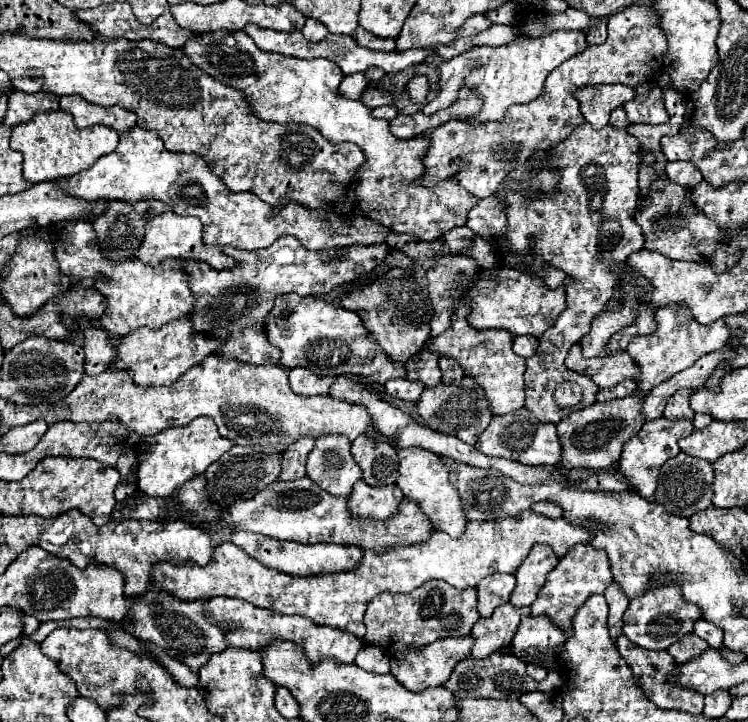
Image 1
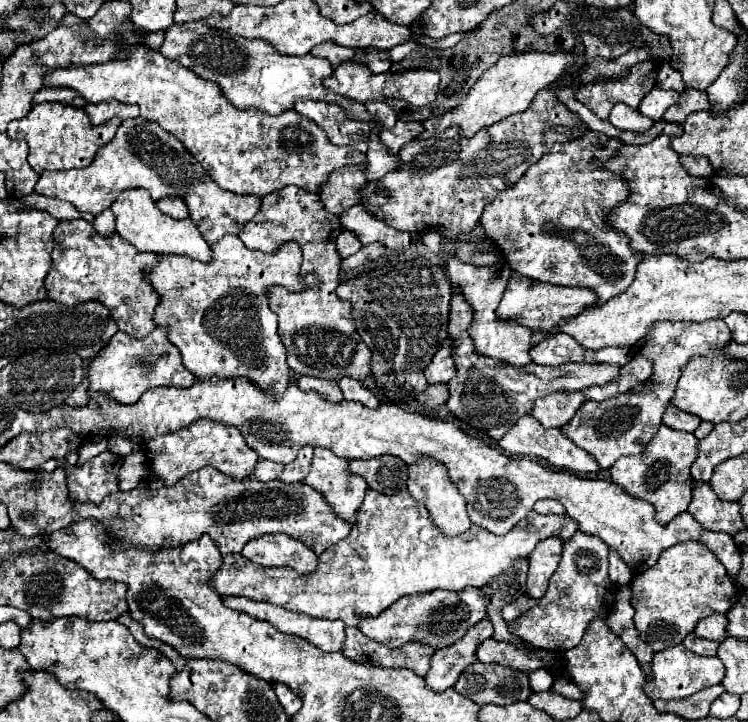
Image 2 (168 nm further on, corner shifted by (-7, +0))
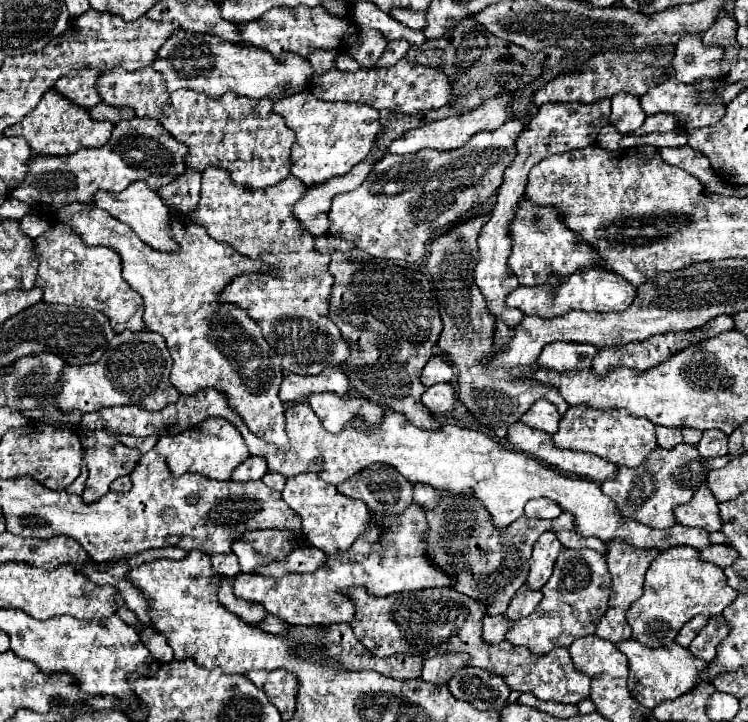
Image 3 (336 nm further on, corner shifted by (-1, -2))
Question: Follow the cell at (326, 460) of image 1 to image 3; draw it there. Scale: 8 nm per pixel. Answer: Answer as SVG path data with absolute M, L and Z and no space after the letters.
M304 472L288 478L282 490L282 500L302 518L302 536L306 536L306 540L326 556L346 552L370 524L370 512L364 502L342 496L332 484L318 478L316 472Z

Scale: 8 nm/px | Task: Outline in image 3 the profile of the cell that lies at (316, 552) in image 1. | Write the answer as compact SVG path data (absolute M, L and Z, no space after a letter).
M250 530L242 534L242 540L234 542L234 554L240 560L240 568L250 572L262 564L284 560L296 546L296 534L288 530Z

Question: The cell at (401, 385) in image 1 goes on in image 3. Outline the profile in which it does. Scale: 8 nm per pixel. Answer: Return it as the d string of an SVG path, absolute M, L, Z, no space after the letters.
M434 384L424 392L422 402L432 414L444 414L454 408L456 388L452 390L452 384Z

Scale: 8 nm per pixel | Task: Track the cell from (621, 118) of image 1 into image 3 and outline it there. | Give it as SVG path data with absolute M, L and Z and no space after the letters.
M614 94L612 96L612 114L610 114L610 124L616 126L618 132L628 134L630 130L638 130L644 122L646 114L642 114L640 102L632 94Z

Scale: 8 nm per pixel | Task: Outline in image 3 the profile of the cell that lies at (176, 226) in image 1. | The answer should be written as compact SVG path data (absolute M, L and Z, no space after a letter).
M134 182L134 184L130 184L126 190L118 192L118 194L108 192L108 190L98 190L98 194L94 194L94 206L106 210L112 218L128 224L138 234L138 238L142 242L146 242L148 246L152 246L156 250L162 250L162 252L178 248L178 244L170 238L170 228L166 228L170 210L164 204L164 200L160 198L158 190L146 186L146 182Z

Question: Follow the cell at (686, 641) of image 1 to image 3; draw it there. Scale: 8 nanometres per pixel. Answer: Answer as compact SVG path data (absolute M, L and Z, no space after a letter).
M722 614L718 616L710 616L708 624L700 630L700 634L692 640L690 644L690 652L700 658L710 662L716 654L716 646L730 634L730 626L726 622L726 618L722 618Z

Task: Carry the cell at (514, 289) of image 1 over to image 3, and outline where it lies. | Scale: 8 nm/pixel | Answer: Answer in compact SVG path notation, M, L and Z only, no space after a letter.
M582 268L582 270L574 272L572 276L568 276L560 284L558 292L552 292L552 288L548 284L534 286L534 288L520 286L506 298L506 304L512 308L520 308L524 314L536 314L536 316L552 318L558 314L566 314L570 310L622 312L630 306L630 302L634 300L634 294L636 294L636 286L626 282L626 278L622 278L610 270L604 270L604 268Z

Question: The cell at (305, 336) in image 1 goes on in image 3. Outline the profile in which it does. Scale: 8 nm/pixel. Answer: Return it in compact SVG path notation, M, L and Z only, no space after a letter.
M208 166L202 172L202 190L200 202L196 210L192 210L192 222L204 226L208 234L218 240L230 244L236 252L266 262L270 266L268 274L242 274L234 278L220 294L220 304L236 304L258 322L268 344L282 356L282 368L296 374L320 374L328 366L342 366L350 354L350 348L340 338L340 330L328 318L328 298L334 284L334 276L328 270L330 254L320 254L314 250L314 238L300 228L298 220L292 218L292 206L304 196L306 186L298 182L298 178L288 176L280 184L274 184L266 190L246 190L246 186L234 186L230 182L230 174L226 170L218 170Z

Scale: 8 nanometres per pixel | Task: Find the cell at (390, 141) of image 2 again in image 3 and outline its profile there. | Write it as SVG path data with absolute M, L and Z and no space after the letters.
M368 156L366 160L362 160L360 164L356 164L348 174L330 178L324 184L314 186L312 190L308 190L294 204L294 210L292 210L292 214L300 222L300 226L304 230L308 230L308 234L312 234L312 236L326 234L328 232L328 226L330 226L328 210L330 210L332 198L336 194L350 192L350 190L358 188L366 180L366 176L368 176L368 172L372 170L374 164L376 164L376 160Z

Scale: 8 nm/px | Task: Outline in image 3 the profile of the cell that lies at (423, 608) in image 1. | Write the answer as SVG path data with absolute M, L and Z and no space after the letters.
M348 588L344 592L356 606L356 616L350 622L354 636L374 654L414 654L420 658L432 658L436 654L466 652L470 656L468 666L484 668L500 676L512 690L532 692L540 700L554 700L562 704L578 704L590 694L590 678L576 670L570 652L566 648L552 650L550 654L534 656L524 646L510 642L488 644L482 640L482 618L486 616L486 604L472 600L454 588L428 588L406 594L392 594L376 598L364 588Z

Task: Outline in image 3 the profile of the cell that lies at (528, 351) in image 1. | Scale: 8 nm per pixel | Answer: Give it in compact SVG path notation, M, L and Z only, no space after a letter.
M552 342L542 350L536 364L546 366L556 372L566 372L574 368L582 370L582 368L592 366L594 354L596 354L594 346L576 344L576 342Z

